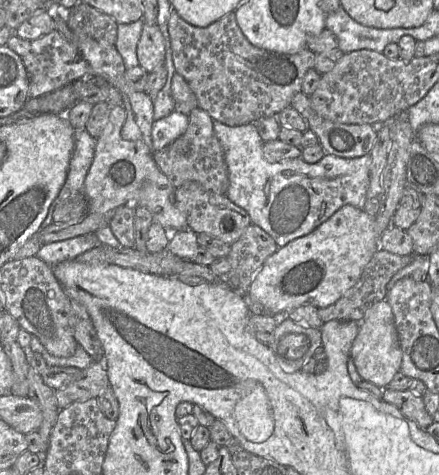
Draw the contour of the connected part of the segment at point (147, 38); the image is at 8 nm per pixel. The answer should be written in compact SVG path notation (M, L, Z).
M144 23L136 53L139 66L147 73L165 64L164 37L157 24Z

